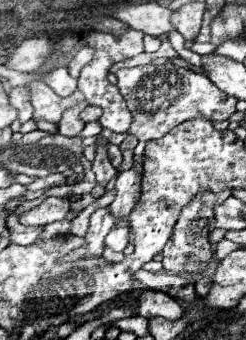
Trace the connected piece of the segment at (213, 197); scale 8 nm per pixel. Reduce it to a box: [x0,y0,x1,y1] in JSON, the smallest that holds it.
[162,190,230,276]

